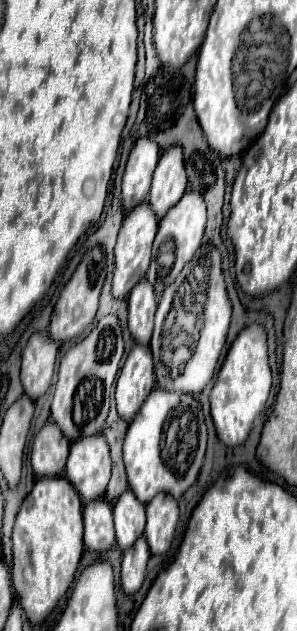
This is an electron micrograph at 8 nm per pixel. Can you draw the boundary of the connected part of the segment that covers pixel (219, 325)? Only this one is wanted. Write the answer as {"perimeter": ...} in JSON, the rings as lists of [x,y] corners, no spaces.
{"perimeter":[[[210,246],[210,254],[212,254],[212,272],[210,272],[208,290],[206,290],[206,304],[204,304],[204,314],[202,314],[200,338],[196,342],[192,358],[186,362],[184,370],[180,372],[180,376],[172,380],[172,388],[178,390],[178,392],[186,392],[186,394],[200,394],[202,388],[212,380],[216,364],[218,364],[218,358],[220,358],[220,352],[222,352],[224,342],[226,342],[230,316],[232,316],[232,306],[230,306],[230,300],[228,300],[228,294],[226,294],[222,268],[220,268],[220,262],[214,260],[214,254],[218,254],[218,250],[214,246]]]}

